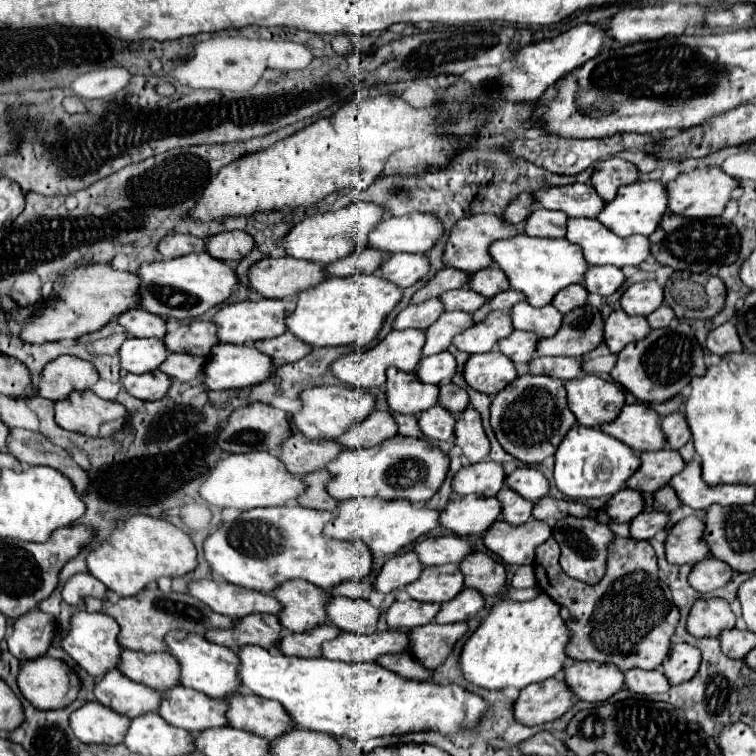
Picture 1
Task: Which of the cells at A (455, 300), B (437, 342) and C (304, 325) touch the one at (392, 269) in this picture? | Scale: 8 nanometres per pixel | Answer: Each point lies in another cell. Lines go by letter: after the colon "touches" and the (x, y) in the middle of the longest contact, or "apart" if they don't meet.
A: apart
B: apart
C: touches (388, 281)

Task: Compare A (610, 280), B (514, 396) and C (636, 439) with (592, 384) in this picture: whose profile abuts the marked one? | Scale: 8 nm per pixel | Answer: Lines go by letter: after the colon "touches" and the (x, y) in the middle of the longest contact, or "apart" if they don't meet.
A: apart
B: touches (567, 402)
C: touches (612, 419)

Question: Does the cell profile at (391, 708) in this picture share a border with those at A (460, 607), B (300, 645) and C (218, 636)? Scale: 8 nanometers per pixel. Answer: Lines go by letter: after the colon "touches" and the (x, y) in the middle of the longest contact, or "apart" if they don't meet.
A: apart
B: touches (295, 655)
C: touches (256, 645)

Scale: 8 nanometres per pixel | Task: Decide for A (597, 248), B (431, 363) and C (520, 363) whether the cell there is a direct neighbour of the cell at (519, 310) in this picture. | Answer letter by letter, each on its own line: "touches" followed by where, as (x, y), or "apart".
A: apart
B: apart
C: touches (529, 331)

